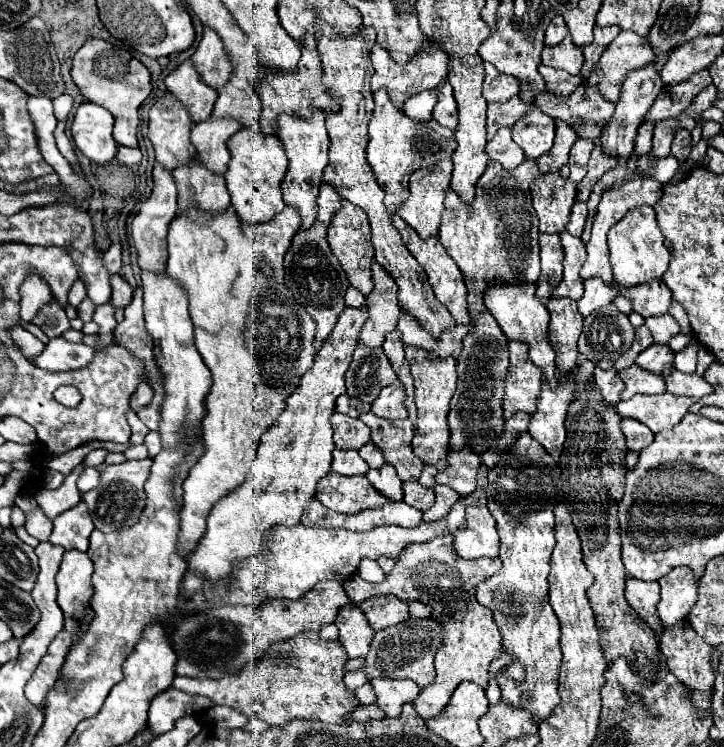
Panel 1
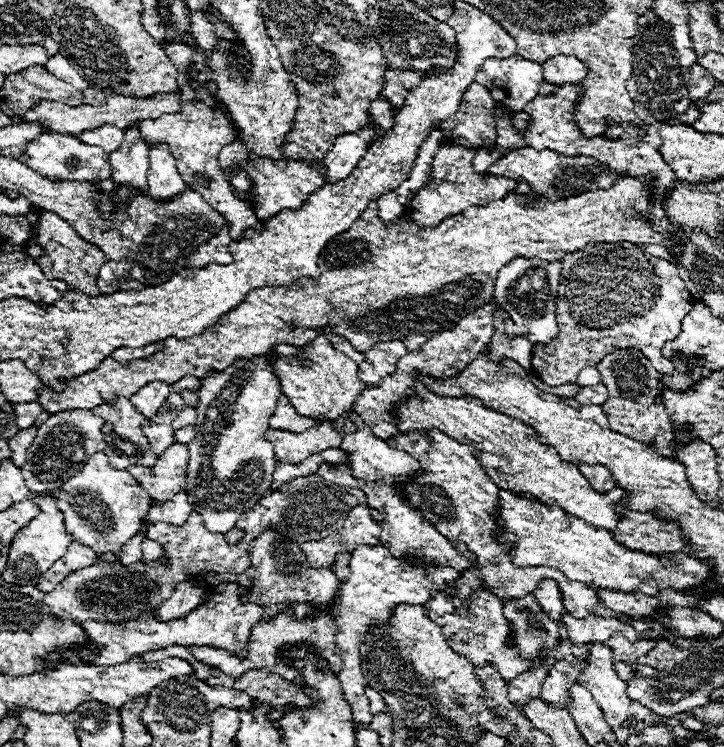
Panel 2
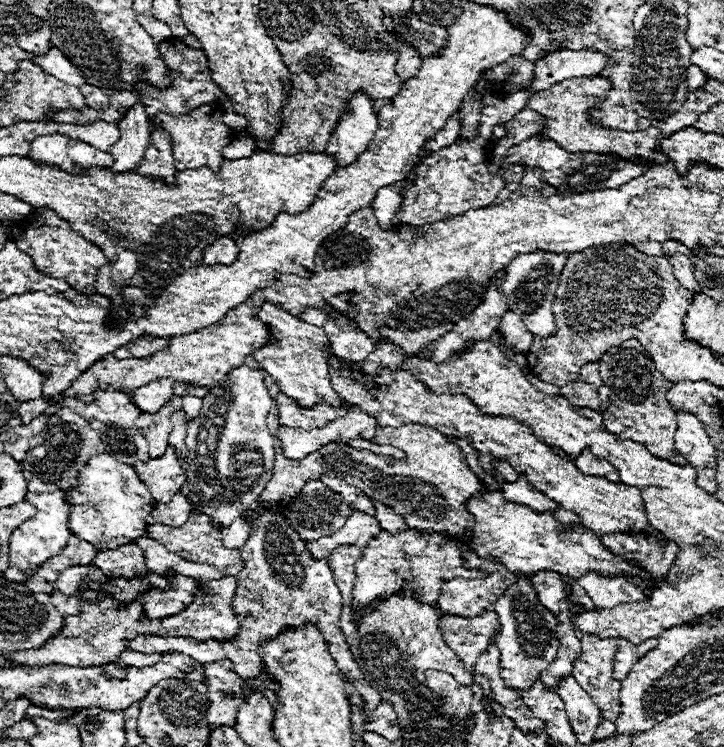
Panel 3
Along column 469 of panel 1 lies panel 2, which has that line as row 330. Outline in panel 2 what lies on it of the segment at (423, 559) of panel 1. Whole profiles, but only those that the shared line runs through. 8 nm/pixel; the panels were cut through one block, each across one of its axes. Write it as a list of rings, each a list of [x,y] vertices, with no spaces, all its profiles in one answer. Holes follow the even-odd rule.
[[[588,244],[584,250],[572,252],[562,258],[562,276],[560,276],[560,298],[568,302],[558,302],[556,320],[560,334],[550,344],[534,344],[532,348],[532,372],[548,386],[562,386],[576,382],[576,376],[586,366],[596,366],[604,354],[618,350],[620,346],[642,346],[642,354],[652,362],[660,374],[674,374],[674,362],[662,356],[666,342],[676,340],[680,334],[682,318],[692,308],[692,294],[684,288],[684,282],[678,276],[678,268],[668,260],[650,256],[636,244]]]

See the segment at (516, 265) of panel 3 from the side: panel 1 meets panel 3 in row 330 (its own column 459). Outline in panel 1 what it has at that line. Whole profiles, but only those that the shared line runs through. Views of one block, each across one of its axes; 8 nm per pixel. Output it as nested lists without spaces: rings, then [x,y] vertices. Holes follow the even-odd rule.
[[[486,506],[466,508],[466,528],[454,532],[454,550],[462,558],[496,558],[500,540],[496,520]]]

